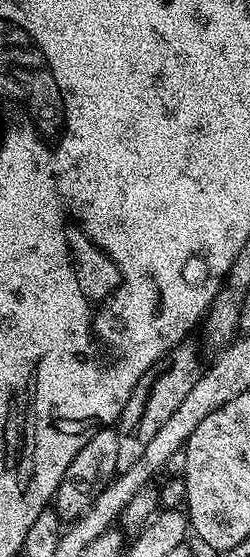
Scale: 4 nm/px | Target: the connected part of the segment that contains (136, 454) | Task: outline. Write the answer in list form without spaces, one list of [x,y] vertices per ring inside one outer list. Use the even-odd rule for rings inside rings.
[[[189,338],[182,340],[172,352],[168,353],[163,364],[165,372],[158,371],[152,377],[154,380],[150,388],[148,379],[140,380],[135,386],[127,406],[121,412],[121,419],[115,425],[119,438],[118,472],[126,472],[128,468],[135,466],[135,462],[139,462],[139,458],[143,458],[143,453],[147,450],[147,442],[155,438],[156,432],[166,424],[167,418],[171,418],[171,414],[179,410],[179,405],[183,402],[183,398],[187,398],[191,386],[195,386],[203,363],[201,364],[201,356],[191,341],[192,339]]]

